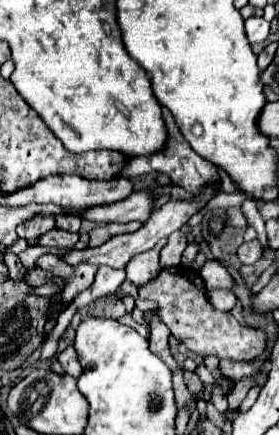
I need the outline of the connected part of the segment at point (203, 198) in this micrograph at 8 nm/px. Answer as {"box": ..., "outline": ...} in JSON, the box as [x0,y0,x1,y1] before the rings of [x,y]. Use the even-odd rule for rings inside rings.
{"box":[62,189,220,269],"outline":[[[204,189],[204,193],[200,193],[200,197],[194,197],[192,201],[168,201],[166,205],[162,205],[158,211],[154,211],[150,215],[150,219],[142,225],[142,229],[134,231],[134,233],[124,233],[124,235],[116,235],[112,239],[108,239],[104,245],[100,247],[94,247],[94,249],[82,249],[82,251],[68,251],[62,259],[68,261],[68,263],[92,263],[92,265],[110,265],[114,269],[124,269],[126,263],[136,255],[136,253],[142,253],[142,251],[148,251],[152,249],[156,243],[160,243],[162,239],[170,237],[174,231],[178,231],[184,223],[188,223],[188,219],[198,213],[220,189]]]}

